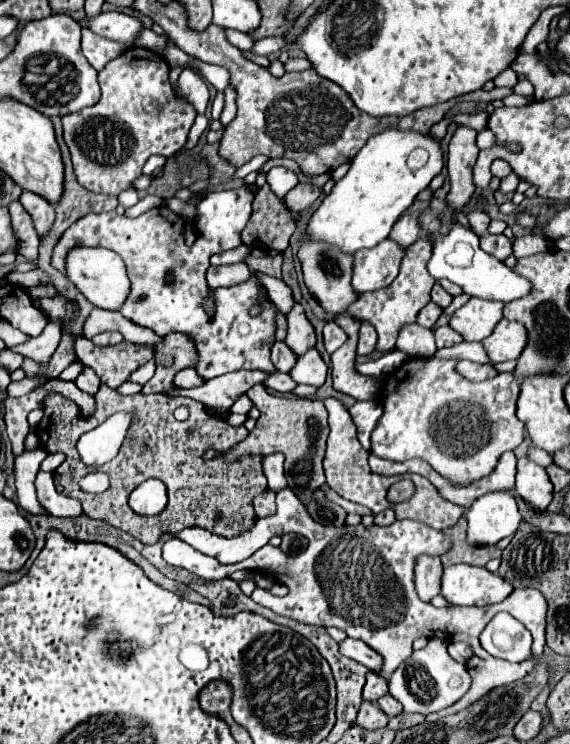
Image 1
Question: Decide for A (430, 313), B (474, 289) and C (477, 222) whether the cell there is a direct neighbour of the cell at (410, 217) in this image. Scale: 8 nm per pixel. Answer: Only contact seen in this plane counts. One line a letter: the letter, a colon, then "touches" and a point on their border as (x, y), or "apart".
A: apart
B: touches (418, 224)
C: apart

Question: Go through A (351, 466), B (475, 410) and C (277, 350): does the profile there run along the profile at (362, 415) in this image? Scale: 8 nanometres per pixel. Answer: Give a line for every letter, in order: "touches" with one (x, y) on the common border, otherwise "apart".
A: touches (357, 431)
B: touches (378, 422)
C: apart

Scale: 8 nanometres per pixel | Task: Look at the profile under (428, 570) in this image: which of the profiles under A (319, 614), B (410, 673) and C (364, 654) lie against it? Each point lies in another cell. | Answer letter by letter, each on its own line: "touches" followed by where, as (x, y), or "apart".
A: touches (413, 575)
B: apart
C: apart

